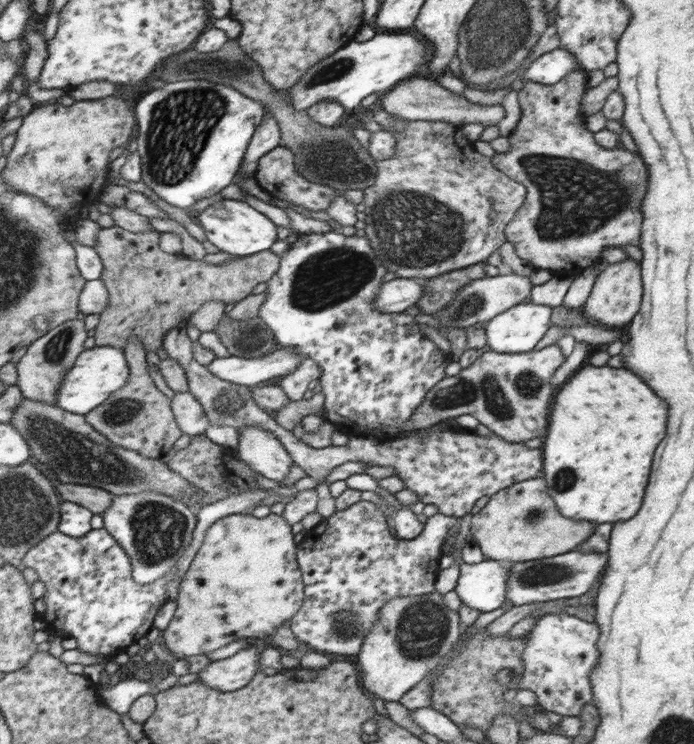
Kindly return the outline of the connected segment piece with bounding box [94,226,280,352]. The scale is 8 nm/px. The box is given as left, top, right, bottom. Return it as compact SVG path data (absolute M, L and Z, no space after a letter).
M113 226L100 231L96 250L100 253L104 265L103 279L111 294L109 308L103 311L94 333L95 346L114 346L125 349L133 336L139 336L143 346L149 352L161 352L163 338L171 328L185 327L193 314L199 311L209 300L219 300L231 304L238 303L253 292L255 286L267 283L273 278L280 264L280 257L271 251L263 251L248 257L234 257L225 263L215 265L200 260L191 260L189 256L166 253L160 246L161 233L131 232L128 229Z

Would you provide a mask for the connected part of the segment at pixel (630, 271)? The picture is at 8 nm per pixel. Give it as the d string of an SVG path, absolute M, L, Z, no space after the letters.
M629 258L617 263L607 265L594 280L586 301L583 305L582 315L588 320L597 322L605 328L619 329L629 320L635 318L643 302L643 277L640 265Z

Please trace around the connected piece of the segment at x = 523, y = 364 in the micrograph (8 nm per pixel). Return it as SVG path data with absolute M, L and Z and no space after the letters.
M547 345L539 350L515 353L497 353L486 350L473 364L461 369L453 377L441 380L439 384L424 397L423 403L416 409L410 422L403 429L369 429L361 435L371 434L381 438L382 434L394 434L404 430L424 430L447 419L456 419L461 415L475 417L479 424L487 427L501 440L509 443L529 442L531 439L542 439L551 420L550 377L555 369L565 360L557 345Z

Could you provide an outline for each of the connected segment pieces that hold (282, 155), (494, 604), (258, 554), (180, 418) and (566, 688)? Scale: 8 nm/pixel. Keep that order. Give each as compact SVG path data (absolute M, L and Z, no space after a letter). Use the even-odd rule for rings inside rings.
M283 145L273 148L260 160L255 178L258 184L271 194L272 198L285 200L285 202L289 202L293 206L299 206L303 210L309 210L309 212L325 210L332 203L332 199L339 194L328 185L315 185L301 177L299 169L296 168L296 159L293 156L292 149L285 148Z
M461 555L455 560L459 575L453 590L465 606L481 613L497 610L504 604L509 568L487 558L472 565L462 562Z
M235 514L215 521L203 535L205 542L181 580L174 616L162 633L164 646L179 660L207 655L239 638L271 636L277 627L292 620L304 600L303 573L295 564L295 542L281 516L271 514L268 518L256 518Z
M191 391L175 393L172 398L172 410L181 431L191 438L209 429L209 418L205 416L205 407Z
M546 613L537 617L533 627L524 634L524 674L517 679L516 690L535 694L536 707L553 718L577 716L583 708L592 705L592 676L599 664L598 640L600 628L594 622L585 622L567 613Z

